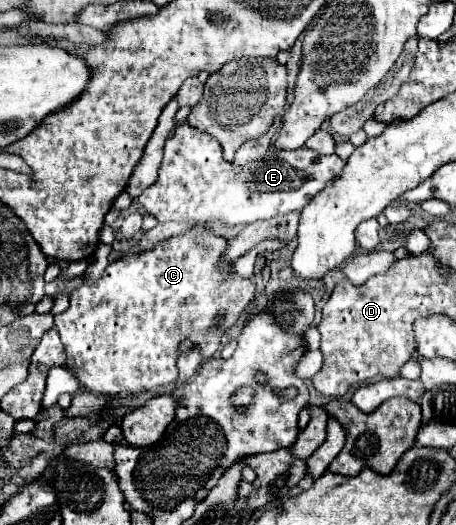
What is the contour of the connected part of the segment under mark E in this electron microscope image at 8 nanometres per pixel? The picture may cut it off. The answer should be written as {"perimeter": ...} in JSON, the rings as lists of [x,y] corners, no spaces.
{"perimeter":[[[188,122],[178,124],[172,132],[172,136],[166,140],[164,146],[164,162],[158,174],[158,180],[146,188],[140,196],[142,206],[146,212],[154,214],[158,222],[224,222],[228,226],[236,224],[252,224],[256,220],[266,220],[276,214],[286,214],[292,210],[302,210],[320,190],[324,190],[332,180],[336,180],[338,172],[342,172],[344,162],[336,156],[322,156],[314,154],[314,150],[302,148],[302,150],[278,150],[278,154],[264,154],[246,166],[236,166],[234,160],[226,160],[222,154],[220,142],[196,128],[192,128]]]}

